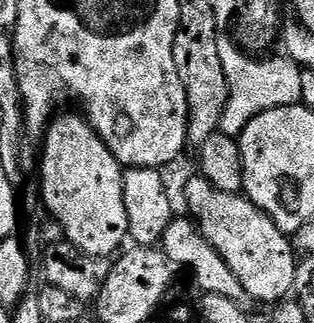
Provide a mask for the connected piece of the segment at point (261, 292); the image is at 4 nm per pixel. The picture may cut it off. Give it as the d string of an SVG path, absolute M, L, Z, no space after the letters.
M194 178L187 184L187 208L190 219L199 225L201 234L225 258L229 270L237 274L237 282L245 286L248 297L252 301L260 300L263 304L274 306L290 297L295 287L295 270L297 257L291 249L288 233L282 232L253 201L243 194L225 194L221 190L212 188L208 180Z

